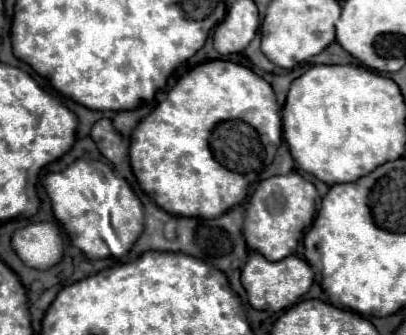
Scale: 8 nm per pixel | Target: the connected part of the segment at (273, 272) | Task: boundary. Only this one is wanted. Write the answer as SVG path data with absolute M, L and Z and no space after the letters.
M252 253L248 263L242 269L242 287L248 293L250 305L254 309L264 309L264 311L282 311L282 309L292 307L294 303L300 301L304 293L308 293L312 281L314 281L312 267L296 255L290 255L282 261L272 263L264 259L260 253Z

